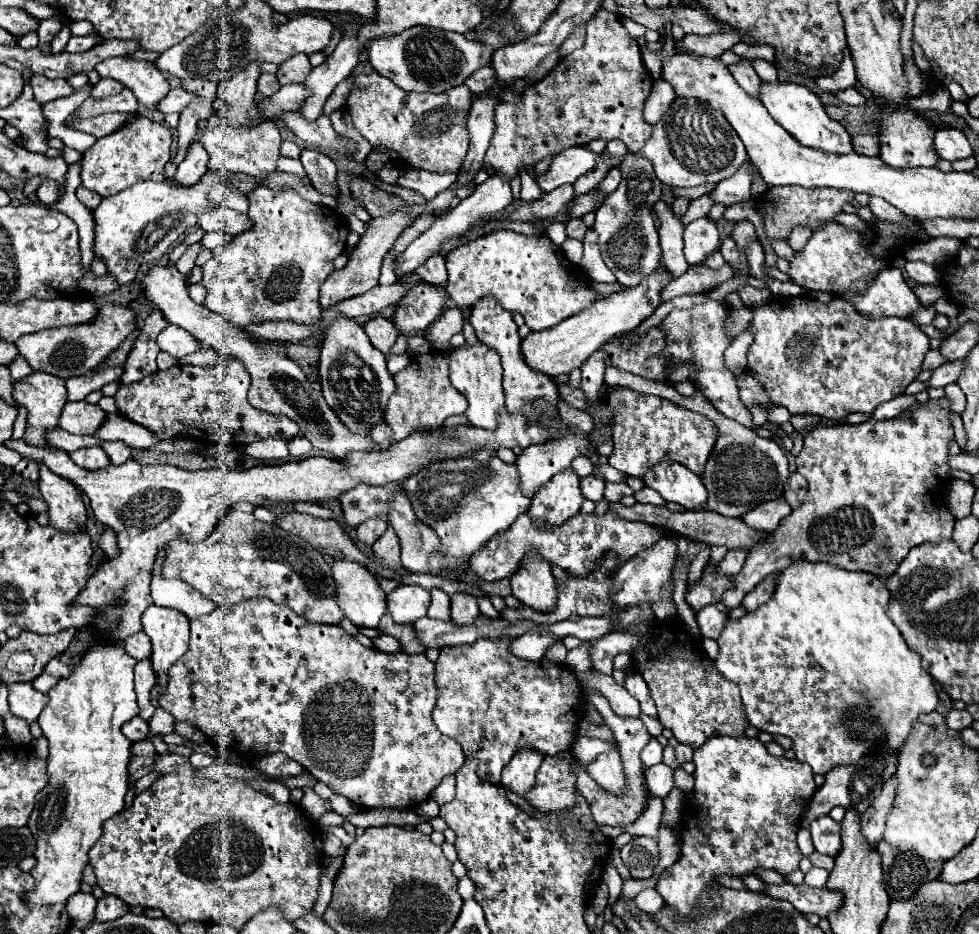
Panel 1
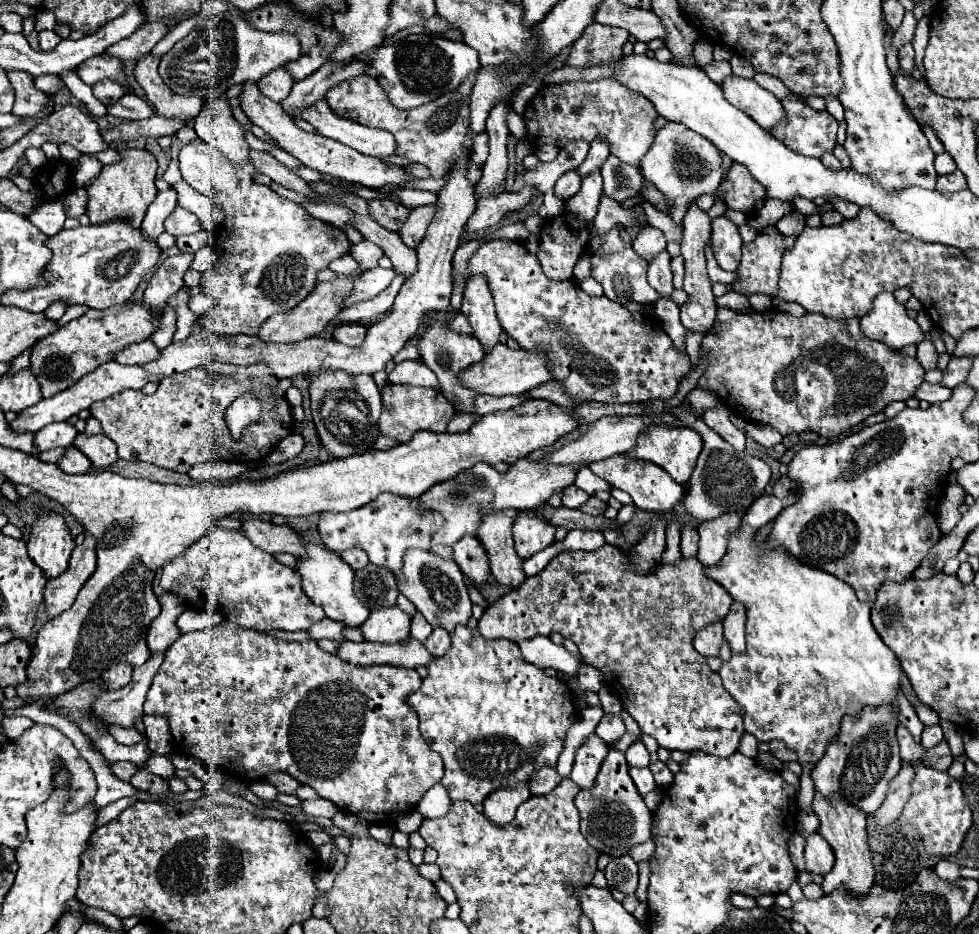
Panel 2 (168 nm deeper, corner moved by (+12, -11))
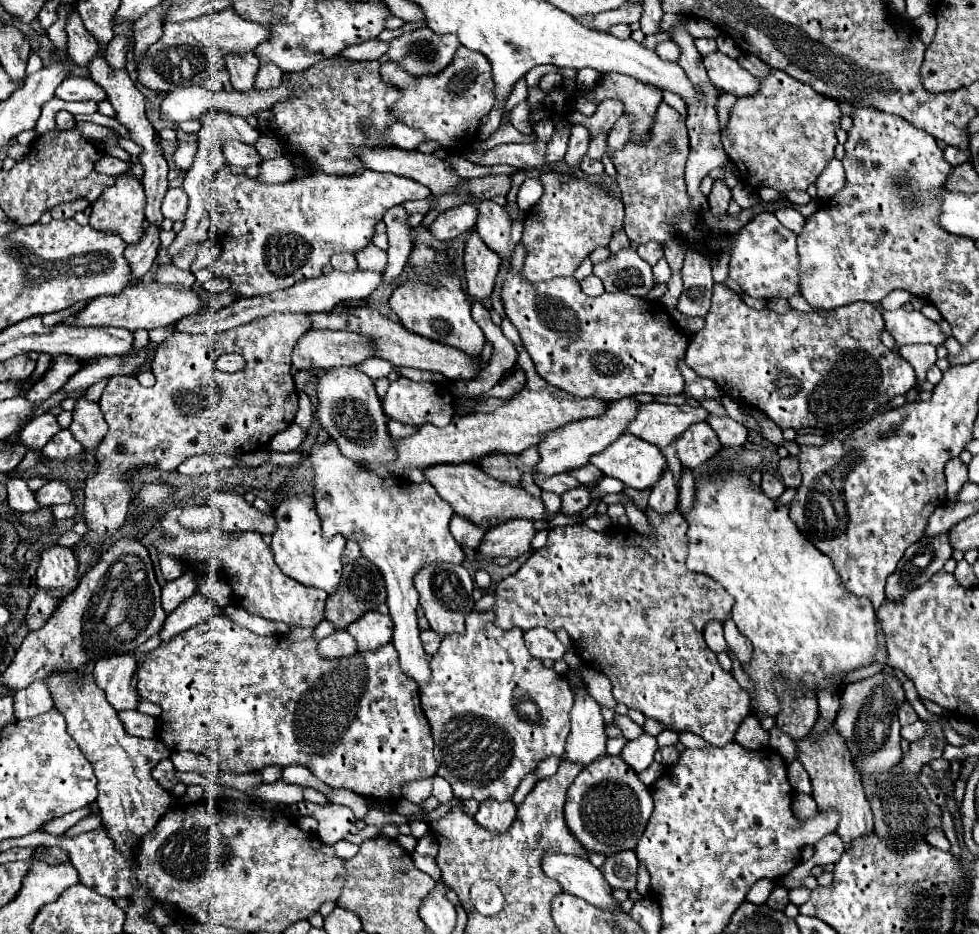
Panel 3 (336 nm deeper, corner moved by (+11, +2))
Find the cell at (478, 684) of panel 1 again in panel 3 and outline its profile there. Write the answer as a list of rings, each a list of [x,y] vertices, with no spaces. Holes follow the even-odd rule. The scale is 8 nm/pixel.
[[[471,611],[465,619],[465,635],[449,635],[441,641],[441,647],[437,649],[437,653],[431,657],[429,667],[431,667],[431,679],[425,687],[419,689],[421,695],[421,707],[423,713],[431,725],[431,733],[435,739],[435,759],[439,763],[437,775],[447,779],[449,785],[453,787],[453,793],[457,799],[477,799],[477,801],[485,801],[485,799],[497,799],[497,801],[507,801],[511,799],[513,791],[517,789],[519,781],[531,773],[543,759],[551,757],[551,755],[563,755],[565,753],[565,741],[569,735],[569,711],[573,707],[573,693],[569,689],[567,677],[559,675],[555,669],[547,669],[539,659],[533,659],[533,655],[529,655],[525,643],[523,643],[523,631],[521,629],[501,629],[497,625],[493,625],[493,613],[491,611]]]

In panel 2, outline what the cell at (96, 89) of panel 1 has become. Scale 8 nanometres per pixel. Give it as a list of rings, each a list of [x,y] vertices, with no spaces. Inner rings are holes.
[[[102,80],[102,82],[96,82],[92,86],[94,90],[94,96],[102,102],[102,104],[114,104],[116,100],[120,100],[120,96],[124,96],[124,88],[120,82],[116,80]]]

